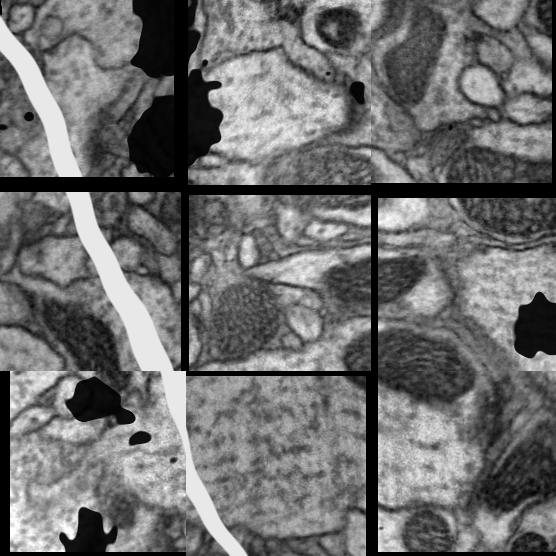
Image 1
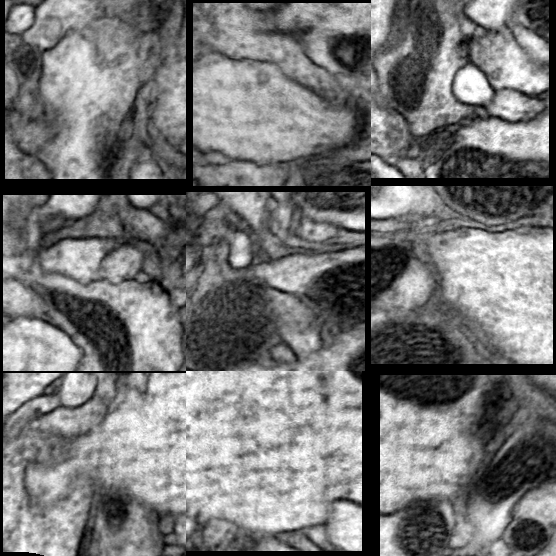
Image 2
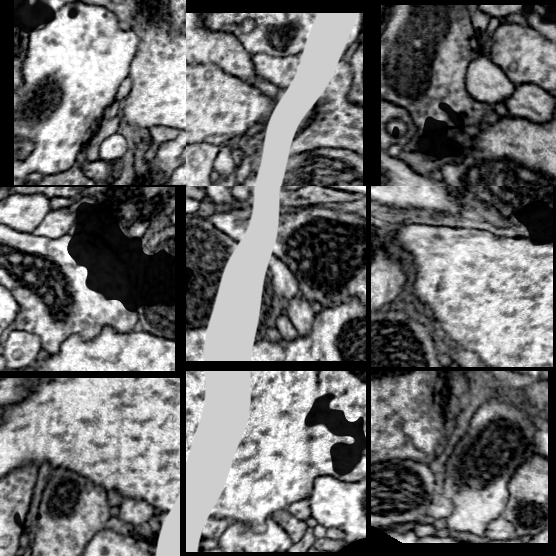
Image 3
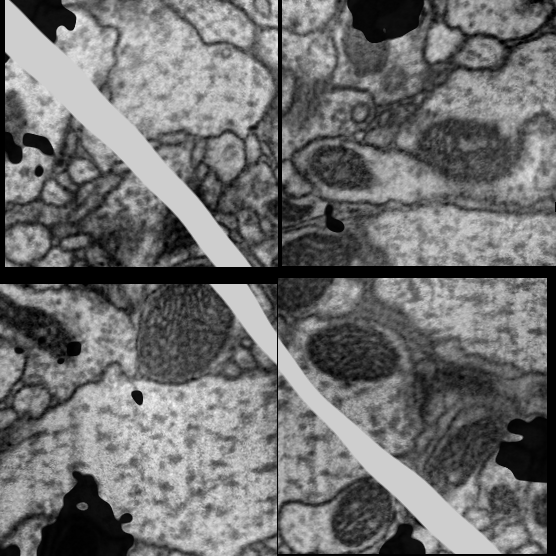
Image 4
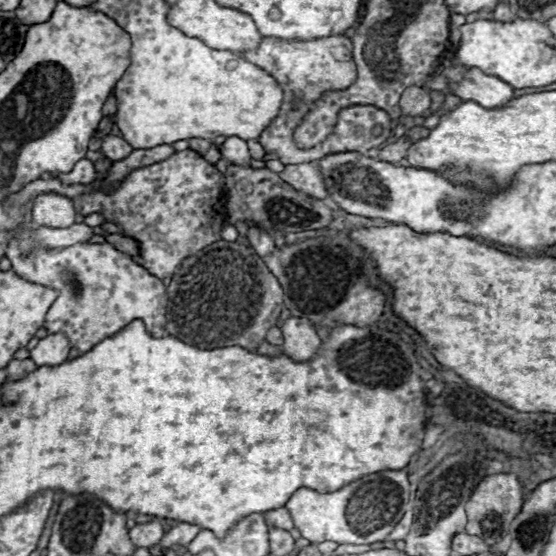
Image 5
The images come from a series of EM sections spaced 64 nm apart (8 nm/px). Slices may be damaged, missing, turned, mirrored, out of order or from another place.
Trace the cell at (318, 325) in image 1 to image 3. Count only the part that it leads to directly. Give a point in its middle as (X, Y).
(302, 316)

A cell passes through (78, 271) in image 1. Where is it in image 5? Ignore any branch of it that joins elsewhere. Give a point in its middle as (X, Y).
(50, 210)

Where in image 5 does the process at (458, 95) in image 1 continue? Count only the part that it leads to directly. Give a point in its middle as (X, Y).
(402, 42)

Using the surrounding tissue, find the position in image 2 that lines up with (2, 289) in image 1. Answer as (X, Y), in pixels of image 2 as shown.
(24, 287)

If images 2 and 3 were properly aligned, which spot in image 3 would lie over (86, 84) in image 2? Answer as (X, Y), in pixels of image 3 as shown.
(73, 67)

